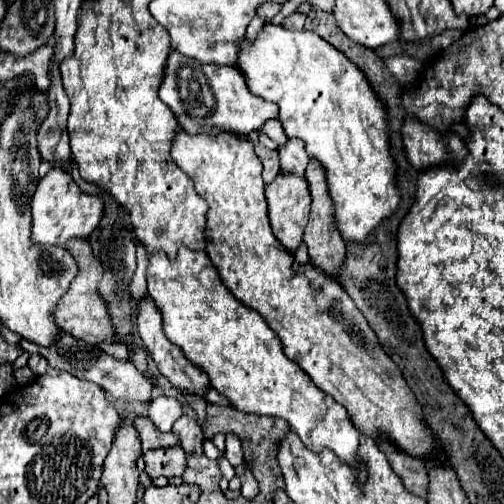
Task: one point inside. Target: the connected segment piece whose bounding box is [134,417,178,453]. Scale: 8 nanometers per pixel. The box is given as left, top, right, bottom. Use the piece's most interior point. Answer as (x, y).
(151, 438)

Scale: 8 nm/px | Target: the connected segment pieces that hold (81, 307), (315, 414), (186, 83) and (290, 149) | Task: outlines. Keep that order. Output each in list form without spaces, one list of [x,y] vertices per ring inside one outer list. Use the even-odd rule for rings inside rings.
[[[72,239],[66,249],[74,255],[74,259],[78,261],[80,273],[76,275],[76,279],[72,281],[68,293],[64,295],[64,301],[60,301],[58,309],[56,309],[56,323],[70,335],[74,335],[76,339],[88,341],[90,345],[100,345],[102,341],[114,343],[116,339],[116,329],[112,325],[112,317],[108,313],[108,305],[104,303],[104,297],[100,297],[98,293],[98,277],[102,275],[102,265],[98,263],[92,247],[84,241],[84,239]],[[92,261],[96,261],[92,265]]]
[[[184,247],[184,255],[178,255],[174,261],[164,253],[152,255],[148,265],[148,293],[162,311],[166,337],[210,375],[212,387],[226,395],[238,411],[282,417],[304,445],[312,451],[332,449],[356,471],[358,483],[366,483],[368,471],[358,457],[362,433],[352,427],[346,409],[318,389],[312,379],[284,355],[274,329],[266,325],[262,315],[230,293],[206,251]]]
[[[172,51],[166,59],[164,79],[158,93],[186,133],[216,135],[222,131],[232,131],[246,137],[250,131],[258,131],[268,119],[278,117],[276,103],[248,93],[248,83],[236,65],[204,65],[176,51]]]
[[[288,139],[288,143],[280,149],[280,165],[282,173],[294,173],[294,175],[304,175],[306,165],[308,165],[308,155],[304,151],[302,141],[298,139]]]

